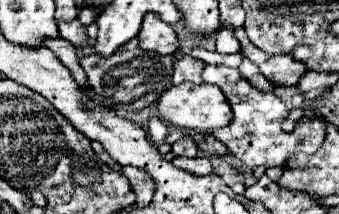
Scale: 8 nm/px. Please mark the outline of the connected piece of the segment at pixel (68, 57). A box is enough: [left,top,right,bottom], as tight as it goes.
[44,38,94,96]

